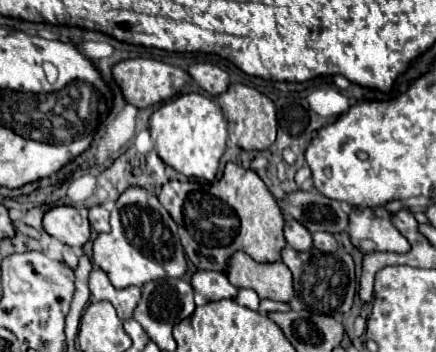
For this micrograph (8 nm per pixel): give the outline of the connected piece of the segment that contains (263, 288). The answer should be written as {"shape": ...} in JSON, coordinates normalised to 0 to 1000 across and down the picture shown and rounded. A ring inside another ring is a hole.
{"shape":[[[541,716],[518,756],[518,784],[541,818],[578,818],[596,847],[665,858],[674,841],[670,773],[651,744],[596,750],[560,716]]]}

